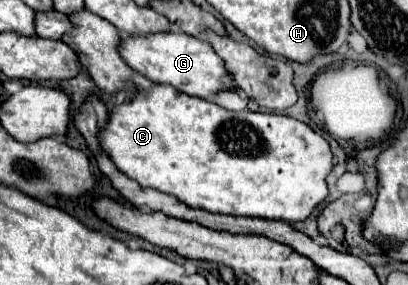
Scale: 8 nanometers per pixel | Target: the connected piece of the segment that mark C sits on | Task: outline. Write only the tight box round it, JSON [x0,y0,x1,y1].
[102,85,334,223]

